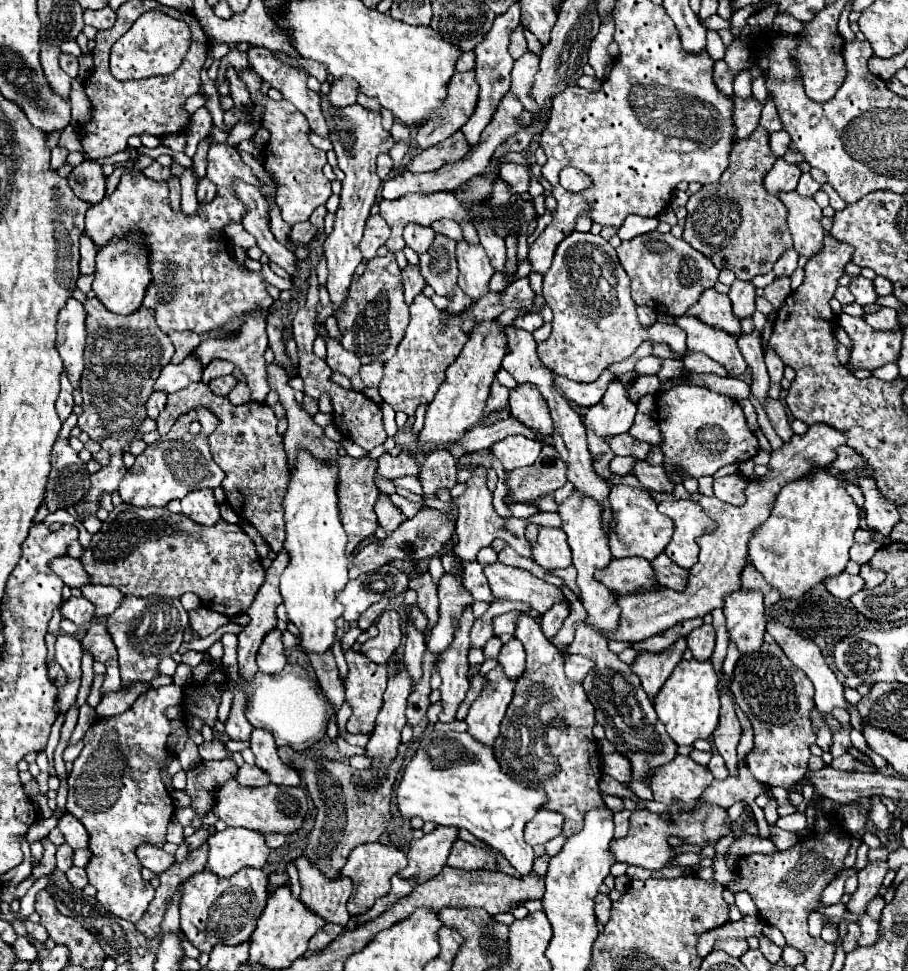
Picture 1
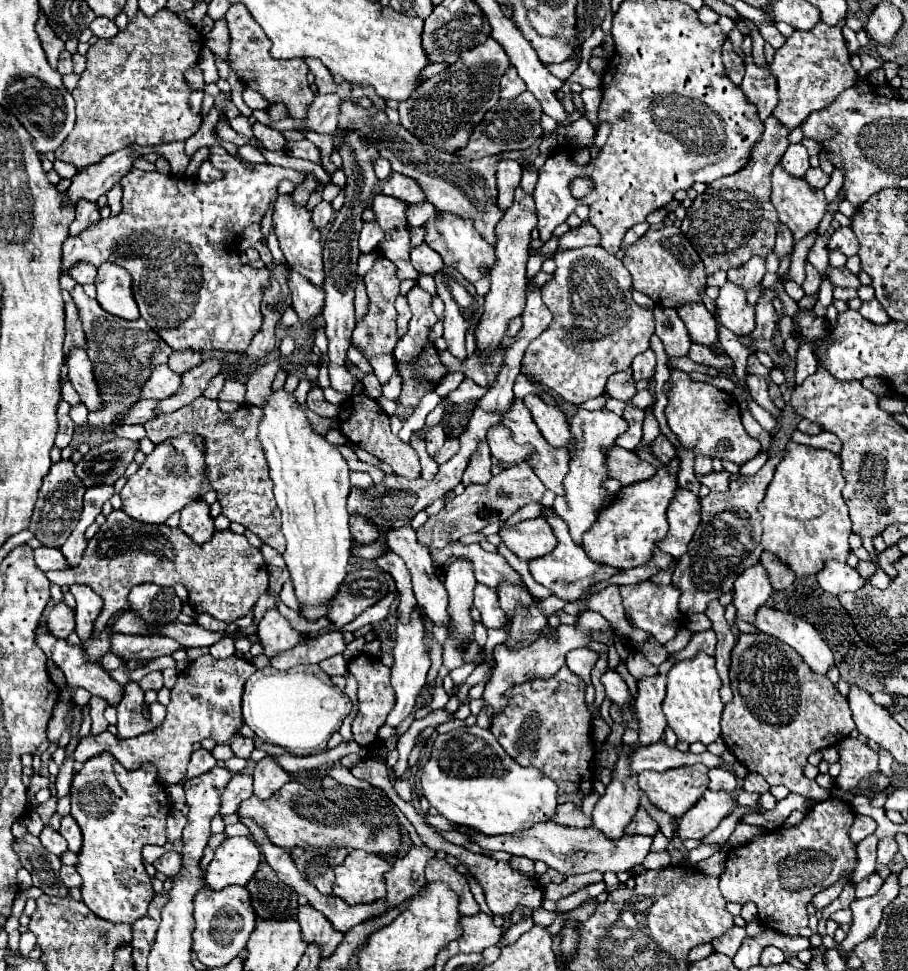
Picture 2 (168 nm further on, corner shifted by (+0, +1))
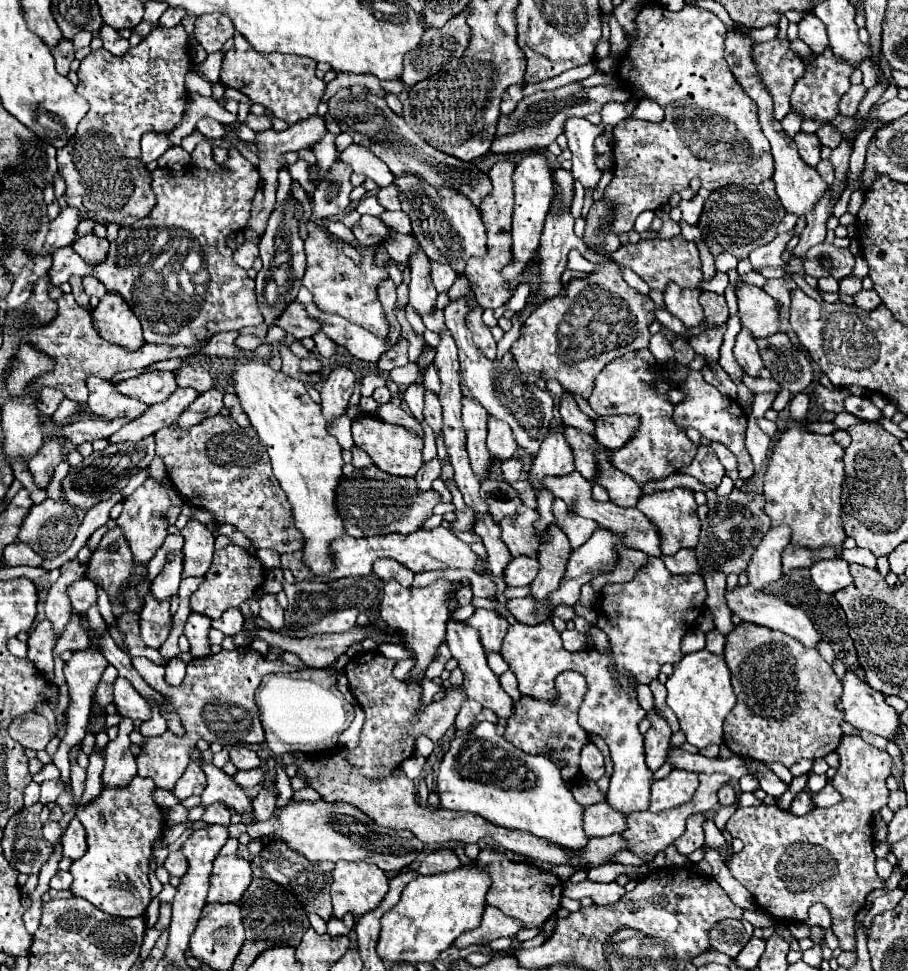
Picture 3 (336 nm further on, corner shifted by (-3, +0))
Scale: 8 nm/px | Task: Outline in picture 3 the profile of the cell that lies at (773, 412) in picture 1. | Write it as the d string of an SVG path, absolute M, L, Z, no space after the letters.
M741 331L737 335L735 347L733 347L733 355L735 355L737 363L743 367L743 371L749 377L759 377L761 369L765 367L761 357L759 357L759 349L757 349L757 345L753 341L753 335L749 331Z

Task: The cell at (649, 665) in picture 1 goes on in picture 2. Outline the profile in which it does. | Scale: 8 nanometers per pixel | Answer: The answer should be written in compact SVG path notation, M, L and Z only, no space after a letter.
M658 674L652 678L638 680L638 694L634 710L638 716L640 728L640 746L650 746L664 738L664 728L668 726L666 716L662 714L662 700L666 690L666 676Z

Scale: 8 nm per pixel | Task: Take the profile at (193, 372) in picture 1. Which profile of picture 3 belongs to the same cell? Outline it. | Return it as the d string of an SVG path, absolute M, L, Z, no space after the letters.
M151 371L141 377L133 377L117 383L119 393L139 399L147 405L165 401L169 395L175 393L175 389L177 389L177 381L173 371Z

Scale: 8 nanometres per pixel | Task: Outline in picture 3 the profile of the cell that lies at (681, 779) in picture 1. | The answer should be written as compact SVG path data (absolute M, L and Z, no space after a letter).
M673 769L665 779L653 781L651 785L651 811L663 811L671 807L679 807L691 801L699 779L695 773Z

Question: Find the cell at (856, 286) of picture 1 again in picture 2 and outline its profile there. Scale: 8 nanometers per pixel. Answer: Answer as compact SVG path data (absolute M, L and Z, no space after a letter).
M828 266L828 270L824 272L824 276L832 282L832 286L842 286L842 288L860 288L860 282L856 278L856 274L852 274L846 268L834 268Z

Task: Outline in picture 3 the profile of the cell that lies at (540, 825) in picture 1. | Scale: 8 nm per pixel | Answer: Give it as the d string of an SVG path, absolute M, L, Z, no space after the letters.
M595 803L583 811L583 829L589 837L605 837L625 831L625 815L611 811L607 803Z

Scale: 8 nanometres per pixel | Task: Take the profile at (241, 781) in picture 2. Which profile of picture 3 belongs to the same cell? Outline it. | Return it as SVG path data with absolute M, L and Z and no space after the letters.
M217 801L217 803L213 803L213 805L209 805L205 809L205 815L201 819L207 821L207 823L219 823L219 825L225 825L227 827L229 825L229 819L231 819L231 809L229 809L227 803Z

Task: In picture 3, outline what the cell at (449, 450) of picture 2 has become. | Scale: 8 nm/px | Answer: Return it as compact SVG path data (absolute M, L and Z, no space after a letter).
M439 457L423 463L423 467L419 469L419 475L415 475L417 485L419 485L423 491L431 489L431 483L441 477L441 467L443 467L443 459L439 459Z

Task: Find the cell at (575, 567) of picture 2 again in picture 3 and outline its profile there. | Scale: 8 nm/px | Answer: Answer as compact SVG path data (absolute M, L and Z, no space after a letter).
M513 557L513 561L507 565L507 579L505 583L509 587L519 587L519 585L529 585L535 575L539 573L539 559L533 557Z

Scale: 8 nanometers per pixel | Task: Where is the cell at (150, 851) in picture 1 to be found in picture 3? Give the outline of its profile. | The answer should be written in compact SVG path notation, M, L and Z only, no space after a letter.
M173 851L173 853L169 853L169 857L163 861L163 867L165 867L171 875L181 877L181 875L187 871L187 859L185 859L185 855L183 855L181 851Z

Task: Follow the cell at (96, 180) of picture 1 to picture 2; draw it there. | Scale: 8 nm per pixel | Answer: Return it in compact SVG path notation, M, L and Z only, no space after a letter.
M80 200L78 208L76 208L76 218L74 218L72 226L70 226L70 236L82 234L88 226L94 226L94 222L98 222L98 220L100 220L98 206L94 202Z

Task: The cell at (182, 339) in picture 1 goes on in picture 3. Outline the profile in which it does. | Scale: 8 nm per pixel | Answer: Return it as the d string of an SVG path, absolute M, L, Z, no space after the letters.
M187 363L177 371L177 385L179 387L193 387L199 393L205 393L213 387L211 375L199 363Z

